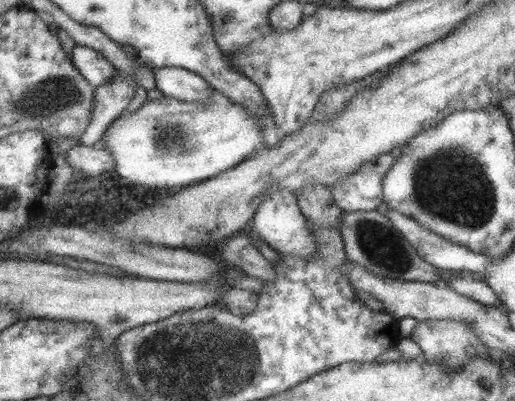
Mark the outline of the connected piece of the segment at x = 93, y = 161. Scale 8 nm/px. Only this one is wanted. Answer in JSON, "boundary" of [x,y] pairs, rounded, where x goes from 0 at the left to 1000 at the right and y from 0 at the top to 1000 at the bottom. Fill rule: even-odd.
{"boundary":[[[150,357],[126,382],[126,401],[140,419],[155,419],[163,439],[192,439],[219,419],[214,379],[202,369],[181,369]]]}

